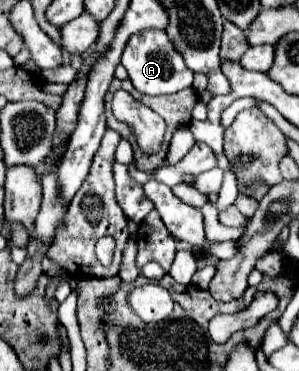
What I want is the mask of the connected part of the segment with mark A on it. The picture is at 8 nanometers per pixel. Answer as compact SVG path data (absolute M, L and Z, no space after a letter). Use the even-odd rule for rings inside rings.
M148 29L146 33L136 33L128 39L120 63L126 67L132 85L146 95L164 95L192 87L192 71L184 65L184 59L176 53L170 39L160 29Z

